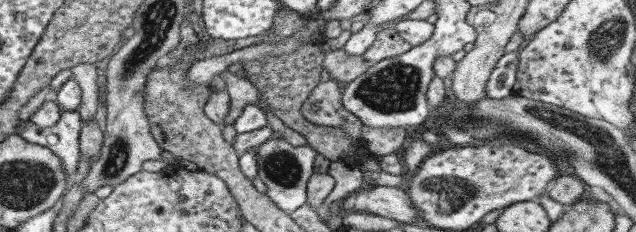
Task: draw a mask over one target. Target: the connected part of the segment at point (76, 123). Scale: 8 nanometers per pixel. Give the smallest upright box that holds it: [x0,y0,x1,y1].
[18,112,83,177]

